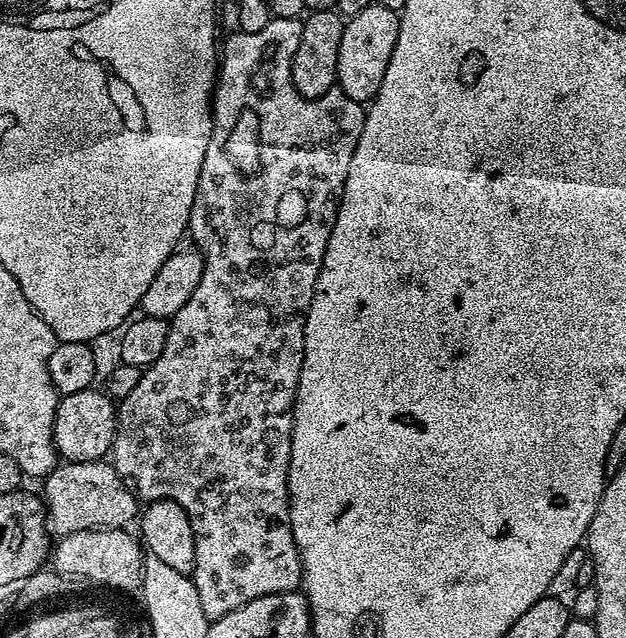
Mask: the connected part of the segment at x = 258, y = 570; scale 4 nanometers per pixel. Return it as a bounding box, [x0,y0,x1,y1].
[109,16,367,620]

